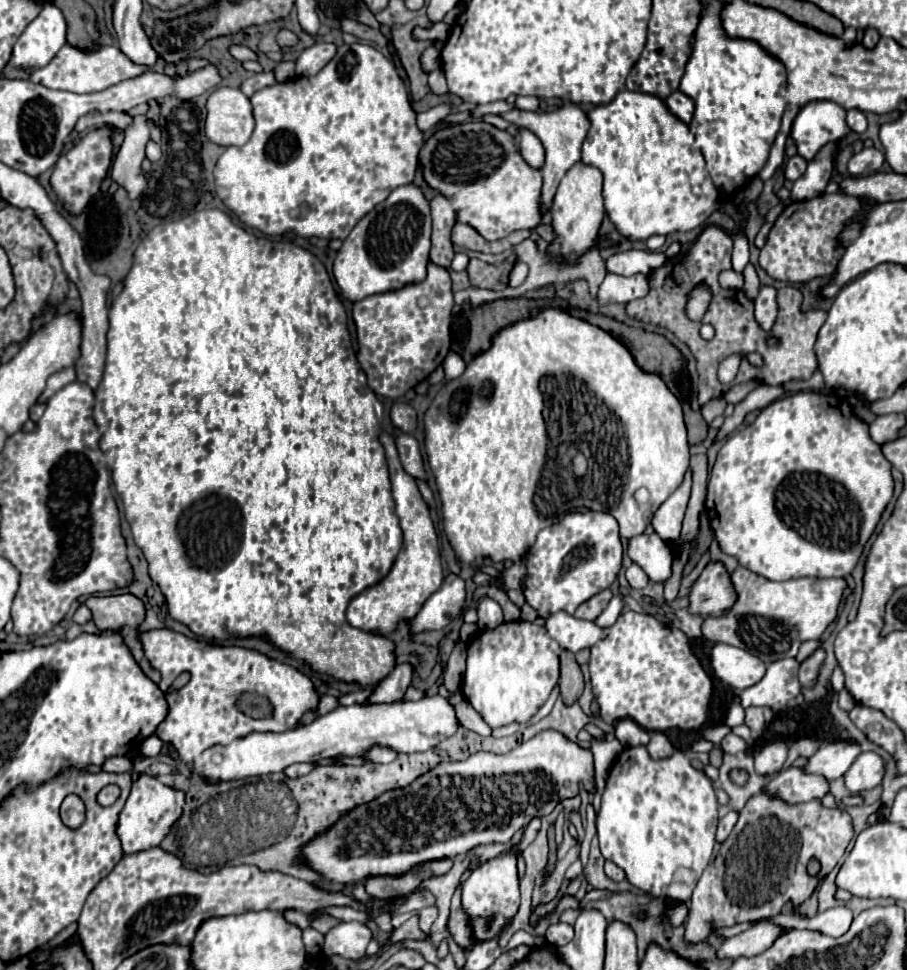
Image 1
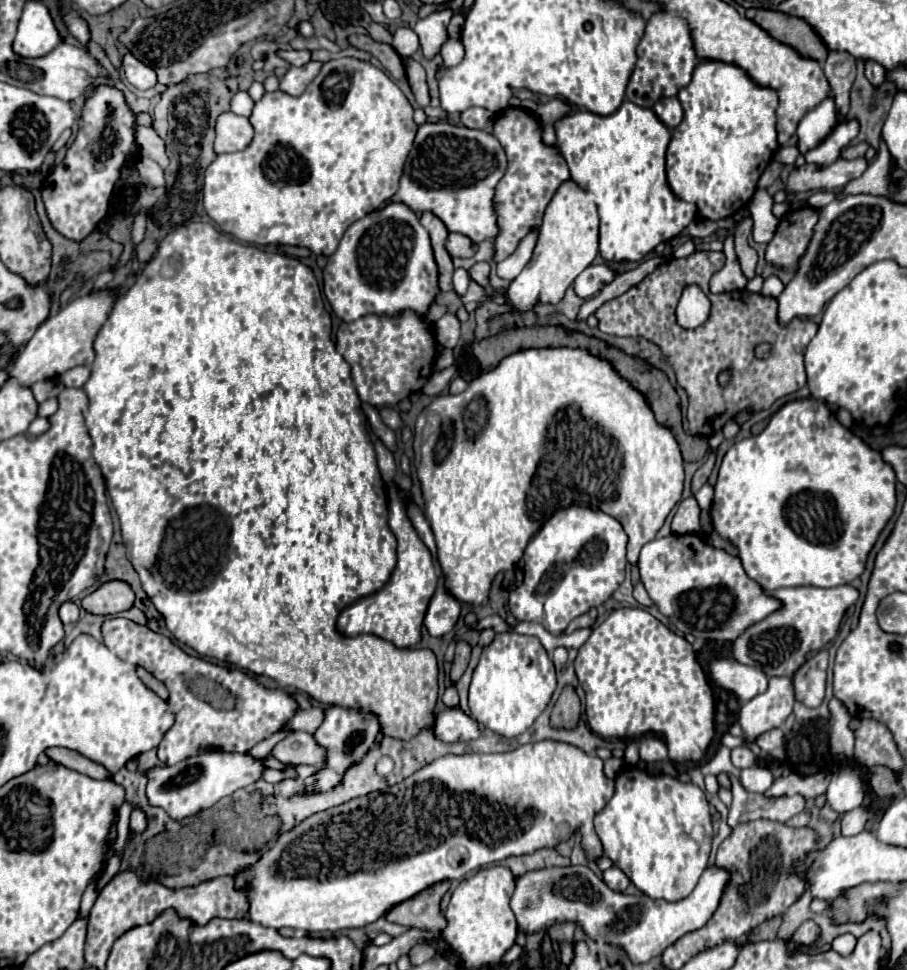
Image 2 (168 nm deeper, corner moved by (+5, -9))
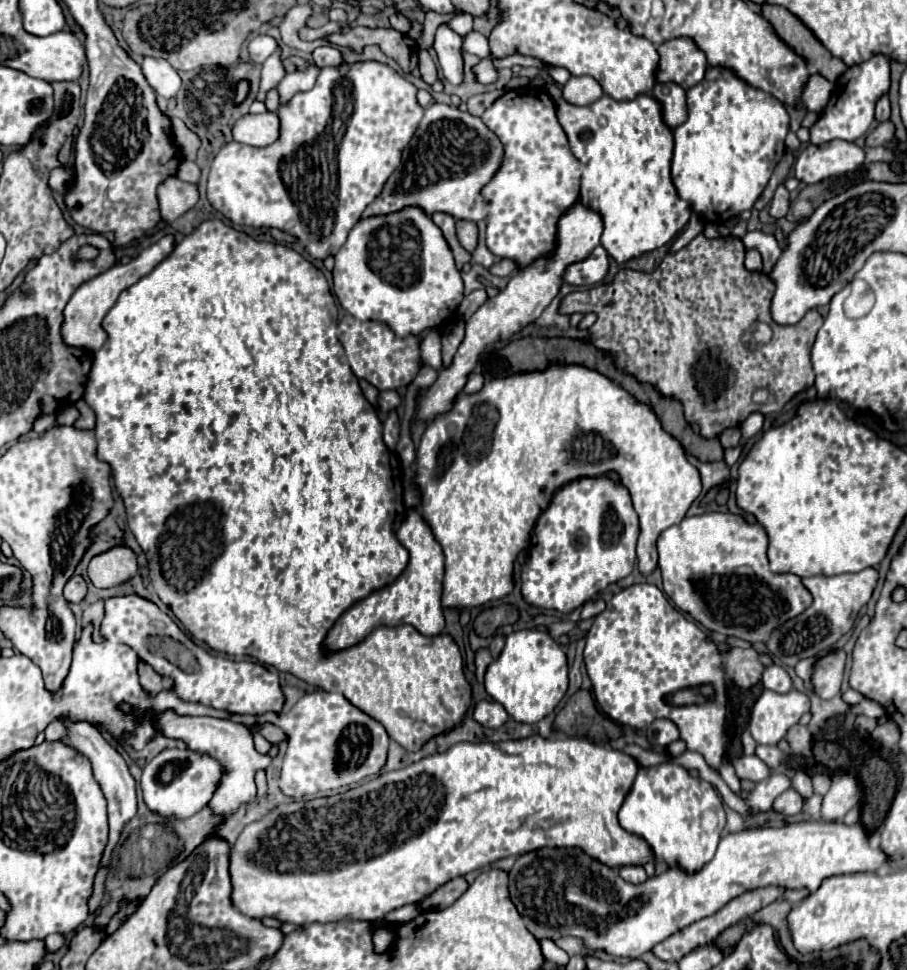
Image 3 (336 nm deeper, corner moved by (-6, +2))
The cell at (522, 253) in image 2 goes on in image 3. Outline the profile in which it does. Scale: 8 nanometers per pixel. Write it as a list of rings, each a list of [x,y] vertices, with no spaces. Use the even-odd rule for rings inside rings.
[[[501,259],[501,263],[493,265],[489,271],[491,271],[493,275],[507,277],[507,275],[511,275],[511,271],[515,271],[515,269],[517,269],[517,263],[515,263],[513,259]]]

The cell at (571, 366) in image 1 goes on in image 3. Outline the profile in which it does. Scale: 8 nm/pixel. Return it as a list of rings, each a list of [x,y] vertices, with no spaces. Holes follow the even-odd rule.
[[[549,363],[547,369],[543,371],[531,371],[531,373],[513,373],[509,377],[497,377],[491,379],[483,385],[481,391],[477,393],[459,393],[453,401],[453,407],[447,413],[437,415],[425,429],[419,449],[417,449],[417,477],[415,483],[421,489],[423,495],[423,505],[421,505],[421,515],[425,517],[425,521],[429,523],[435,539],[439,541],[439,545],[443,547],[445,553],[445,581],[443,581],[443,605],[451,607],[451,609],[471,609],[477,605],[483,605],[487,601],[493,599],[501,599],[507,593],[511,593],[513,589],[513,561],[517,559],[519,553],[530,545],[531,529],[535,527],[539,515],[549,507],[553,495],[567,483],[579,479],[579,477],[601,477],[607,475],[609,471],[613,471],[619,481],[623,483],[623,487],[627,487],[631,499],[633,499],[633,507],[639,515],[641,521],[641,535],[637,541],[637,559],[639,559],[639,571],[643,575],[649,575],[655,567],[657,567],[657,549],[655,549],[655,541],[659,537],[661,531],[665,531],[667,527],[679,523],[689,505],[701,495],[701,477],[697,467],[693,467],[687,461],[687,453],[683,449],[683,445],[669,435],[667,431],[663,431],[661,421],[657,419],[655,411],[645,405],[639,403],[629,391],[625,391],[621,385],[617,385],[613,379],[601,375],[595,369],[587,369],[583,365],[575,365],[575,363]]]

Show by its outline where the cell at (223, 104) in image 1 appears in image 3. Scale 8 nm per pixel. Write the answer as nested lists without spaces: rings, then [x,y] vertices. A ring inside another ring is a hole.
[[[271,111],[261,115],[243,115],[233,125],[233,139],[237,143],[265,147],[279,137],[279,117]]]

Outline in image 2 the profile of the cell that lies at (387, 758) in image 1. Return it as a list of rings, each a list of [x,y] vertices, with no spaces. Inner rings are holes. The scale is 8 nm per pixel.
[[[290,732],[284,740],[280,740],[272,748],[270,754],[288,766],[296,766],[296,764],[316,766],[322,764],[326,756],[324,748],[320,748],[308,732]]]

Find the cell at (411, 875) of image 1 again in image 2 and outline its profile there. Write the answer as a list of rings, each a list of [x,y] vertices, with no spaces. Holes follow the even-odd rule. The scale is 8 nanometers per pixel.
[[[438,882],[414,898],[394,906],[388,914],[386,920],[394,924],[402,924],[408,928],[418,928],[426,932],[442,932],[446,928],[446,918],[440,912],[440,902],[442,896],[448,892],[450,882]]]

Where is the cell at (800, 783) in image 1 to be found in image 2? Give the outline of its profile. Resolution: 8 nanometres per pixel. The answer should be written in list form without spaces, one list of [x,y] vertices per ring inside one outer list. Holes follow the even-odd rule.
[[[736,776],[732,780],[732,806],[728,814],[728,824],[734,828],[740,822],[750,820],[774,820],[774,822],[786,822],[792,816],[800,814],[804,810],[804,796],[780,796],[780,798],[766,798],[754,792],[746,792]]]

